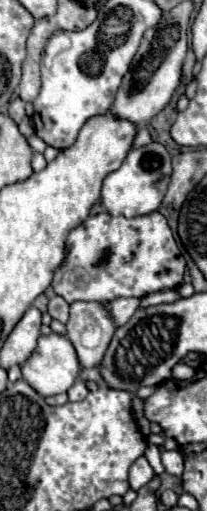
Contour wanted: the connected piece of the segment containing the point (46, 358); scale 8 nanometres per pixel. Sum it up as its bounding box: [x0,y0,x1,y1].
[22,332,80,396]

